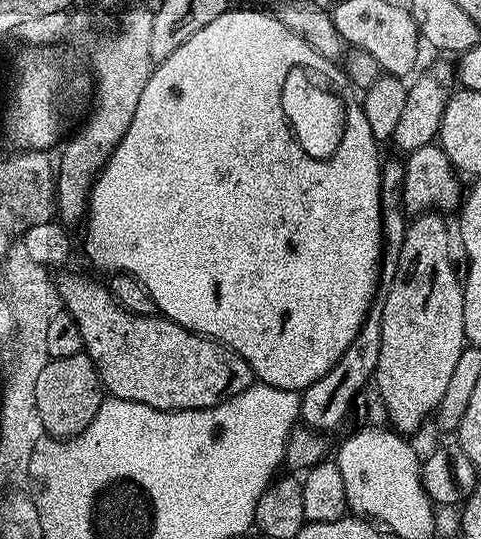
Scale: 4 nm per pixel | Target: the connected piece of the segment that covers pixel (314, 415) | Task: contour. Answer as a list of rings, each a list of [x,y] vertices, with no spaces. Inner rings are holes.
[[[374,305],[370,307],[369,314],[366,315],[355,341],[335,361],[335,365],[319,381],[315,381],[310,387],[300,392],[301,414],[300,422],[304,426],[318,433],[328,433],[333,431],[349,415],[349,410],[353,407],[353,402],[357,399],[357,394],[365,387],[365,382],[372,380],[377,373],[379,365],[379,345],[383,341],[383,325],[381,324],[381,308]]]

